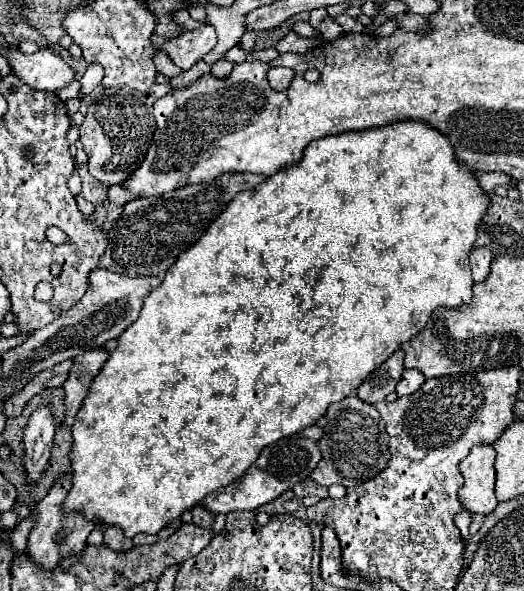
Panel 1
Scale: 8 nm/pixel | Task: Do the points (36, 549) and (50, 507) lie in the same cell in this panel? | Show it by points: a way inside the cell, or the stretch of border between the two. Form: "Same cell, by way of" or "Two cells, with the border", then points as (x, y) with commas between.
Same cell, by way of (37, 549), (53, 527)

